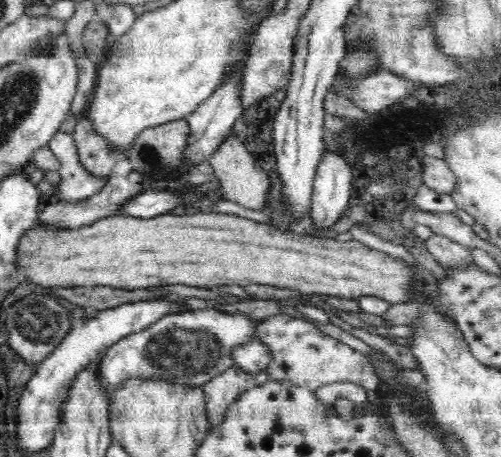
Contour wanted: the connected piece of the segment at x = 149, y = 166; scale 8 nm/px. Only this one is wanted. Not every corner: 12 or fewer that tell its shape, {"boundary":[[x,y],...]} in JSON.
{"boundary":[[185,118],[141,130],[127,155],[133,172],[179,181],[190,129]]}

